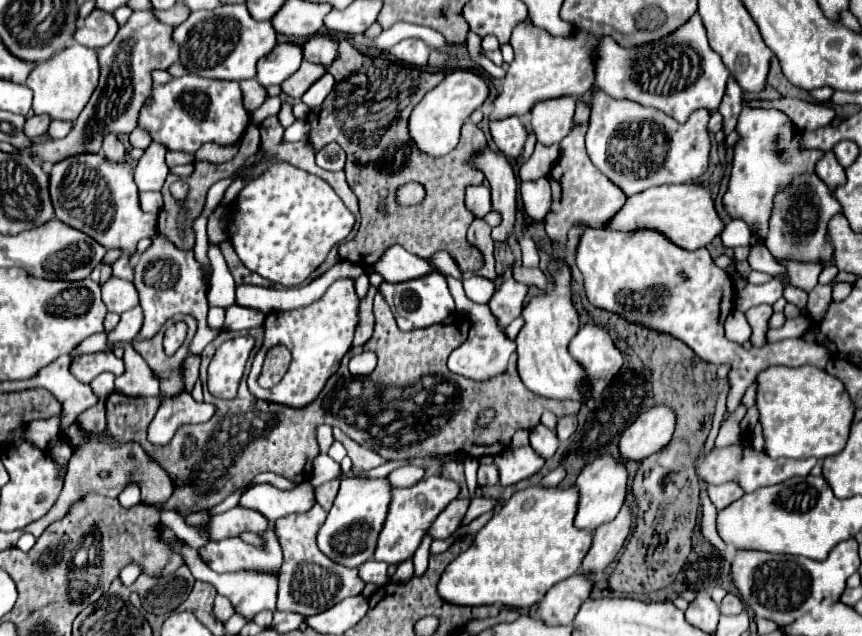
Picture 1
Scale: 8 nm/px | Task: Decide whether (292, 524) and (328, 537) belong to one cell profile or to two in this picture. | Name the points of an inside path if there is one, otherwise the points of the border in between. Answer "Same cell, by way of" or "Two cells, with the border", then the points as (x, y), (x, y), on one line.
Two cells, with the border (328, 512), (327, 520), (324, 520), (318, 532), (317, 545), (319, 549), (335, 563), (340, 563), (345, 567), (358, 568)

